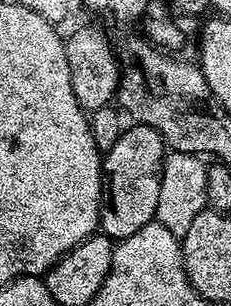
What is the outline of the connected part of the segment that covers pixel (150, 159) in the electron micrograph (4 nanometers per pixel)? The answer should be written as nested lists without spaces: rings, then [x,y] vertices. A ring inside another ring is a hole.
[[[134,123],[133,128],[126,127],[121,133],[119,142],[111,146],[109,152],[104,153],[101,165],[101,219],[99,228],[104,235],[114,242],[131,238],[143,226],[154,223],[156,207],[159,203],[159,188],[161,175],[164,172],[164,162],[167,155],[165,139],[151,126]]]

